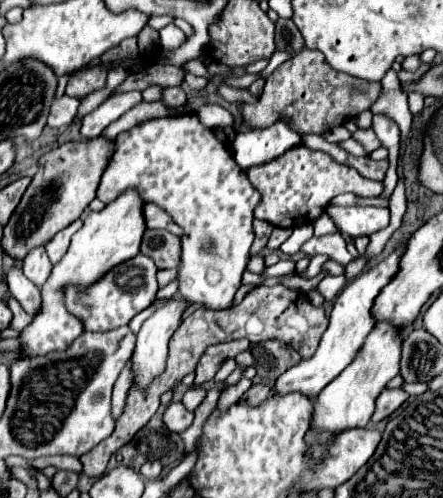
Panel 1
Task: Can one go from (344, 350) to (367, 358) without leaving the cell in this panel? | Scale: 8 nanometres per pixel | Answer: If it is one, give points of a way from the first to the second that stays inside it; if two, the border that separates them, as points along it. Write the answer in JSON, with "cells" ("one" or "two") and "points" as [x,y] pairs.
{"cells":"two","points":[[338,377],[357,358],[358,351],[361,350],[362,345],[365,343],[368,333],[372,331]]}

